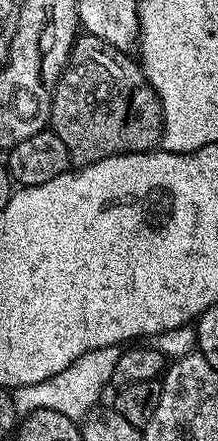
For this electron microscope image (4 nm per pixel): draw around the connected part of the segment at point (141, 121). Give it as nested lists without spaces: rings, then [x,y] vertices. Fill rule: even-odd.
[[[88,33],[74,39],[70,58],[50,97],[48,126],[56,136],[60,136],[64,148],[68,148],[68,156],[75,167],[81,168],[99,162],[108,156],[139,154],[155,149],[161,143],[162,105],[143,76],[141,65],[135,59],[133,62],[130,56],[127,51],[117,50],[112,44]]]

